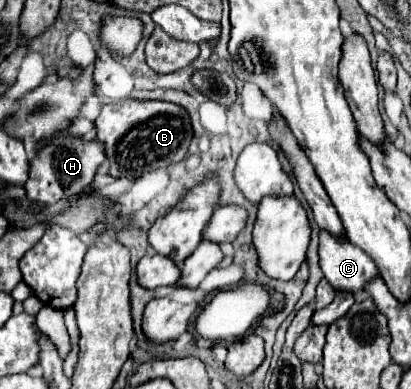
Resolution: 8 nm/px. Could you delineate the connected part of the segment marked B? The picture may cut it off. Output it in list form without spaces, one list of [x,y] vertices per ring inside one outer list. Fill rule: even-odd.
[[[120,100],[106,104],[94,120],[96,140],[104,144],[106,160],[110,162],[110,176],[140,178],[146,170],[158,170],[180,162],[192,142],[192,126],[184,108],[160,100]]]

